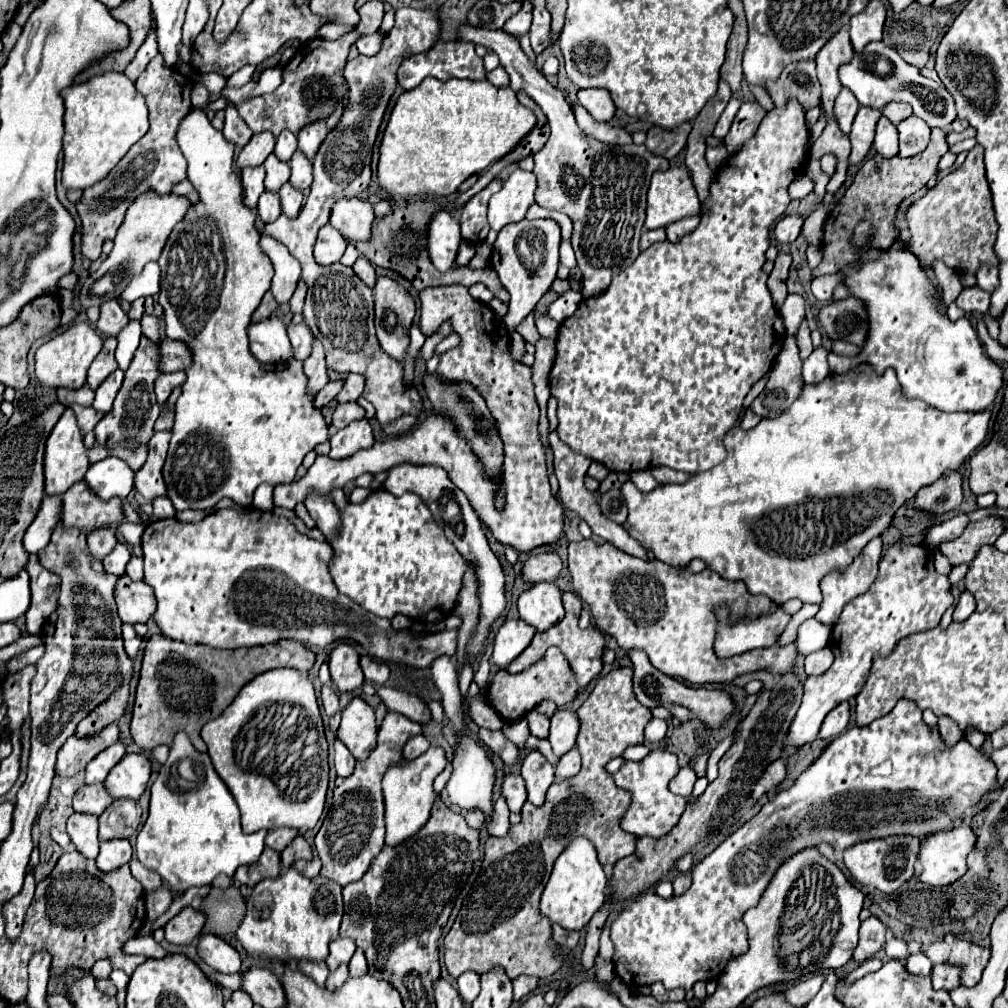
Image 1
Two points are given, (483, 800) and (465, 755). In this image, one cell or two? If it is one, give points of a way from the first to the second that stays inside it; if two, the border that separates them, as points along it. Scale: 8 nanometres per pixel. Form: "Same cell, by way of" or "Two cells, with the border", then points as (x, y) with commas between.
Same cell, by way of (469, 778)

